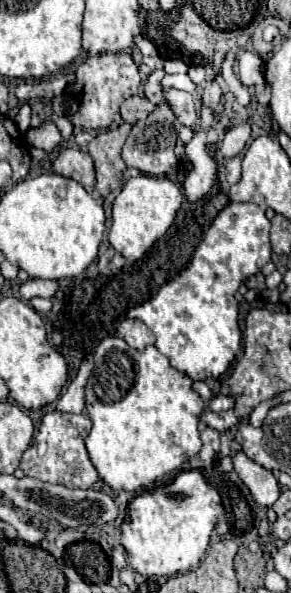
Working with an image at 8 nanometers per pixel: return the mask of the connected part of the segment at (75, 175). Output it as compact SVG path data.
M77 148L61 150L51 166L53 166L53 172L73 178L75 182L83 184L83 188L87 188L87 192L93 192L95 170L93 170L93 160L87 152L77 150Z

